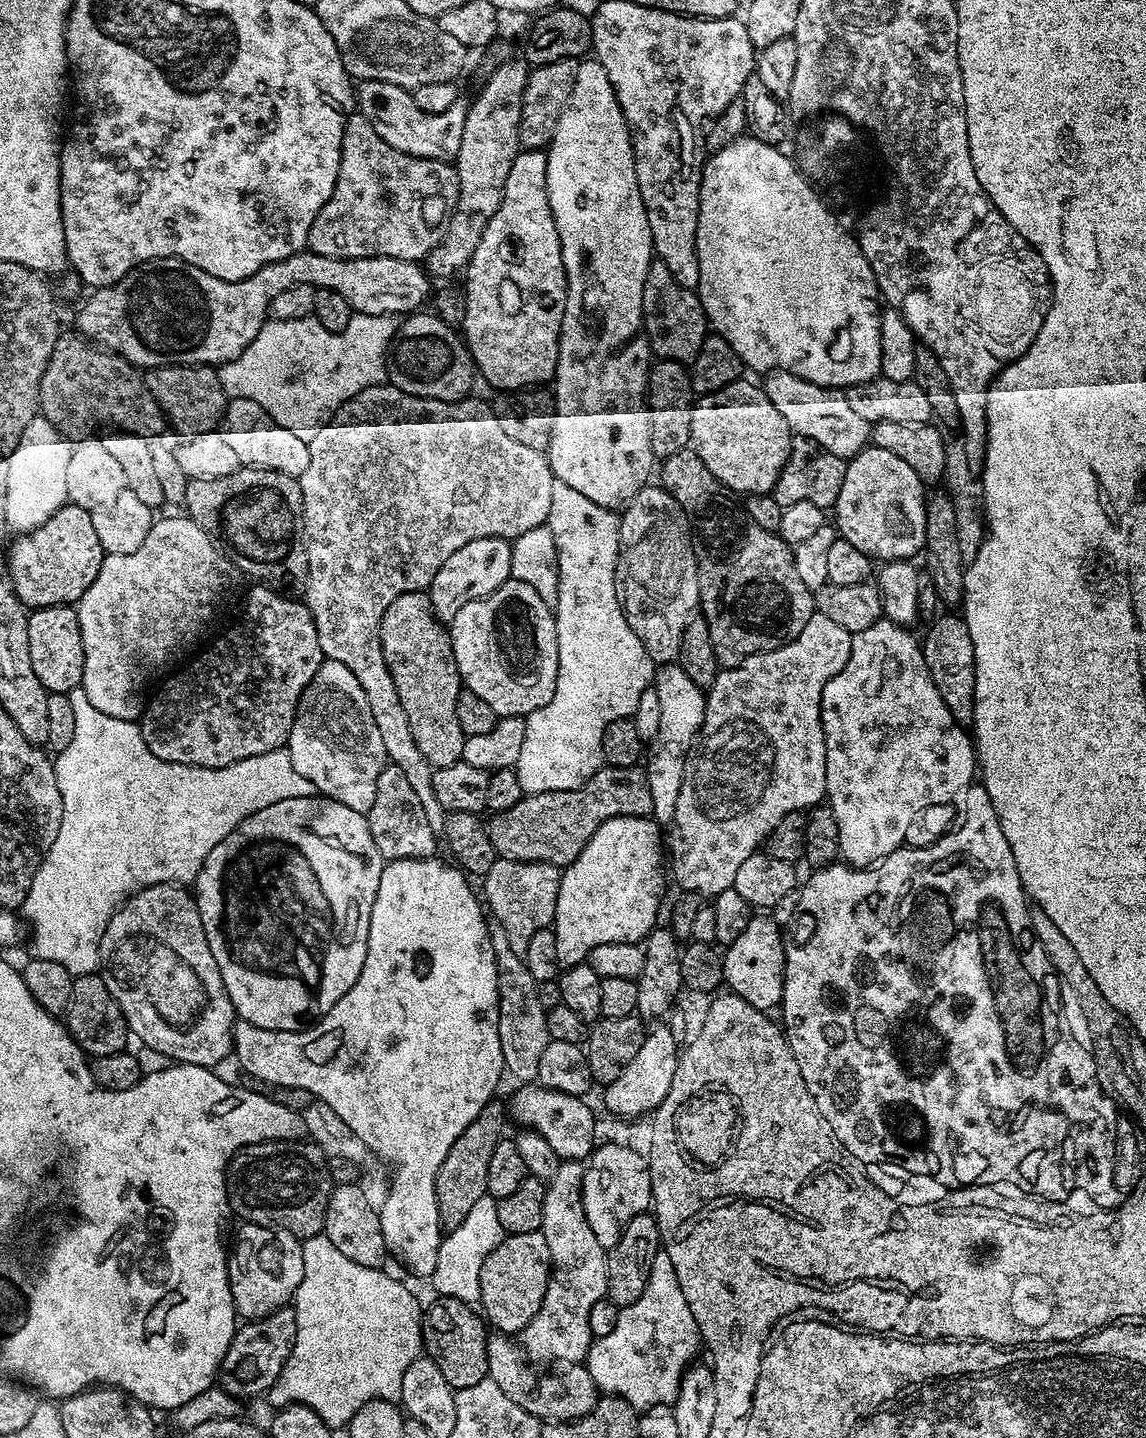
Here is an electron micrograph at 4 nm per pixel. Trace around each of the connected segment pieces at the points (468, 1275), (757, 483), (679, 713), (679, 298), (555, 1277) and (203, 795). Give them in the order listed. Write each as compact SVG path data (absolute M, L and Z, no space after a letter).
M485 1194L474 1204L461 1226L451 1229L441 1241L438 1265L435 1266L435 1274L432 1277L437 1293L471 1304L477 1303L481 1292L482 1263L501 1243L505 1235L498 1221L496 1201Z
M747 378L738 379L730 386L722 386L722 390L703 393L693 403L690 430L691 447L698 454L698 458L706 462L706 470L710 470L714 478L722 481L729 492L733 494L744 492L743 494L748 496L771 493L786 466L786 460L790 458L794 435L786 418L782 418L782 413L775 408L774 402L770 402L763 387L759 383L751 384Z
M669 662L657 671L654 687L658 690L662 715L658 734L650 742L646 752L646 771L650 782L650 798L654 798L652 816L657 824L668 826L674 818L674 806L678 806L678 794L682 790L684 761L688 759L688 753L700 734L700 727L704 725L706 692L676 662Z
M656 258L646 274L642 302L643 333L648 337L649 349L661 360L676 360L682 365L691 362L698 350L702 350L702 342L710 335L708 315L704 313L699 295L693 289L679 284L674 274L670 274L670 270L666 270L663 262Z
M561 1160L558 1174L546 1181L540 1231L546 1238L546 1246L550 1246L552 1276L548 1279L548 1289L538 1314L534 1314L534 1318L530 1318L530 1322L518 1334L518 1343L524 1355L536 1366L551 1365L548 1364L551 1360L561 1360L559 1363L564 1366L587 1361L594 1339L590 1330L590 1310L594 1302L605 1299L608 1290L608 1253L605 1248L598 1246L598 1238L594 1238L594 1230L590 1230L590 1222L586 1222L586 1210L582 1206L583 1177L584 1164L581 1161Z
M83 687L75 688L68 693L70 706L74 706L74 738L66 750L62 750L55 757L56 777L58 778L58 790L62 794L62 826L58 826L58 838L54 838L54 846L44 856L42 866L38 874L34 874L34 882L30 886L30 894L26 894L26 902L22 906L22 916L32 927L32 953L38 960L58 962L58 966L66 966L66 970L74 978L77 976L91 976L100 967L100 943L102 934L110 922L112 915L120 909L124 901L132 897L132 893L141 892L155 884L179 884L188 886L195 881L197 874L202 870L204 860L250 814L262 810L266 806L274 806L274 802L282 802L286 798L302 798L303 796L317 795L314 782L310 778L302 778L298 770L294 770L294 762L290 762L290 754L284 748L276 748L273 752L258 754L254 758L235 760L232 764L225 764L222 768L194 768L190 764L175 764L166 762L154 754L146 746L146 742L140 733L139 723L122 718L110 718L110 714L102 714L86 698Z

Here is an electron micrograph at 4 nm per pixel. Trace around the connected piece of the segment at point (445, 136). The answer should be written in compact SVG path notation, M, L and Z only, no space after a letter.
M361 80L354 92L358 101L359 115L365 116L378 130L378 138L402 154L410 154L427 160L455 161L458 146L462 146L462 130L466 127L468 104L463 99L455 100L441 112L427 112L414 102L409 89L386 81Z

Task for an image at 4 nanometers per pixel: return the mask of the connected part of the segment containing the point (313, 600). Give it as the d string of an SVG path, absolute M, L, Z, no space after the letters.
M391 382L375 384L350 398L336 411L328 423L314 434L314 438L308 441L310 450L310 462L306 470L298 477L302 490L302 502L304 503L304 518L302 521L302 540L304 536L304 548L308 551L308 581L304 584L302 599L308 605L310 614L318 626L318 642L322 646L325 657L334 662L342 662L354 678L358 678L358 686L366 690L366 702L370 702L370 714L374 714L374 722L378 726L378 734L382 734L382 746L384 755L391 763L406 774L410 786L418 794L422 801L422 810L426 810L426 818L430 821L433 830L440 834L444 830L445 810L442 802L434 795L433 766L426 762L422 756L422 750L418 750L414 742L414 733L410 730L410 718L406 718L406 710L402 710L402 698L398 696L398 690L394 688L394 678L386 666L386 658L382 654L382 642L380 641L380 627L382 616L386 614L386 606L398 598L398 594L407 592L423 592L431 584L434 574L442 570L442 562L454 554L466 542L474 542L478 538L502 538L513 542L520 535L525 534L534 527L547 525L550 506L554 498L554 490L557 481L552 475L552 467L548 464L547 455L538 450L530 450L530 446L521 446L514 442L514 438L503 432L502 426L498 426L498 418L492 414L492 409L487 403L480 400L465 398L462 400L431 400L425 396L406 394L401 388L395 388Z

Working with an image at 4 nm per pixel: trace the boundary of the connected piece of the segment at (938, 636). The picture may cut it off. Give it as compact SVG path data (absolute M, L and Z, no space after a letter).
M937 615L928 633L922 636L924 661L934 686L938 686L938 694L942 694L942 702L946 702L946 710L954 714L958 723L968 726L974 718L974 642L970 642L963 615L944 615Z

